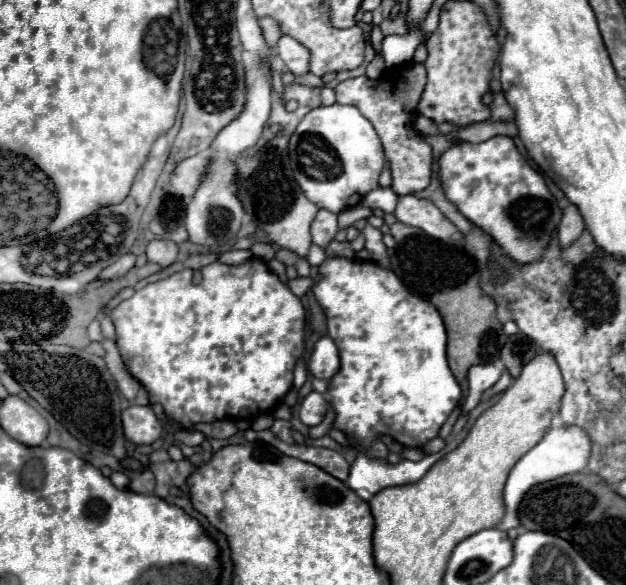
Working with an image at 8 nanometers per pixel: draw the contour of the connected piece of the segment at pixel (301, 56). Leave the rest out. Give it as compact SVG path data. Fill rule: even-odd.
M280 37L278 55L294 75L304 75L310 69L310 51L292 37Z

